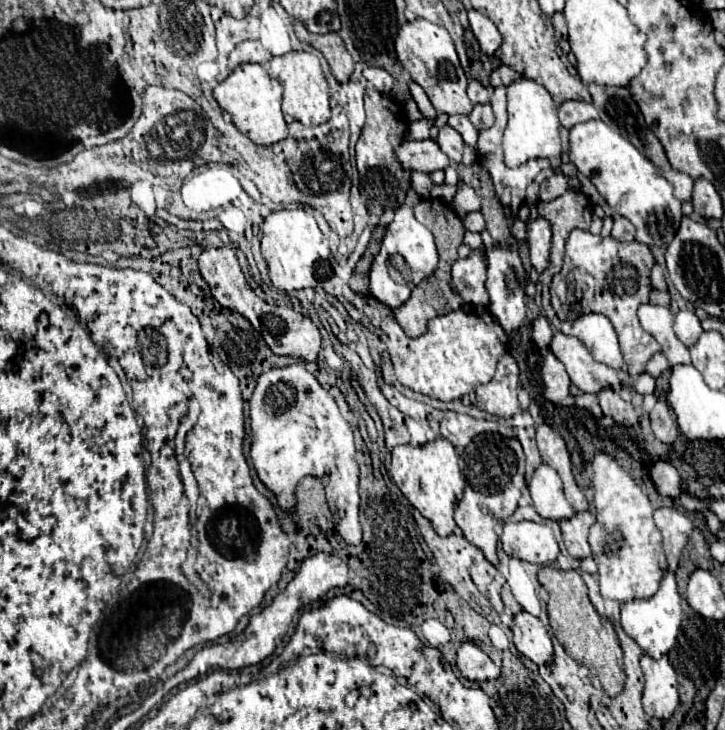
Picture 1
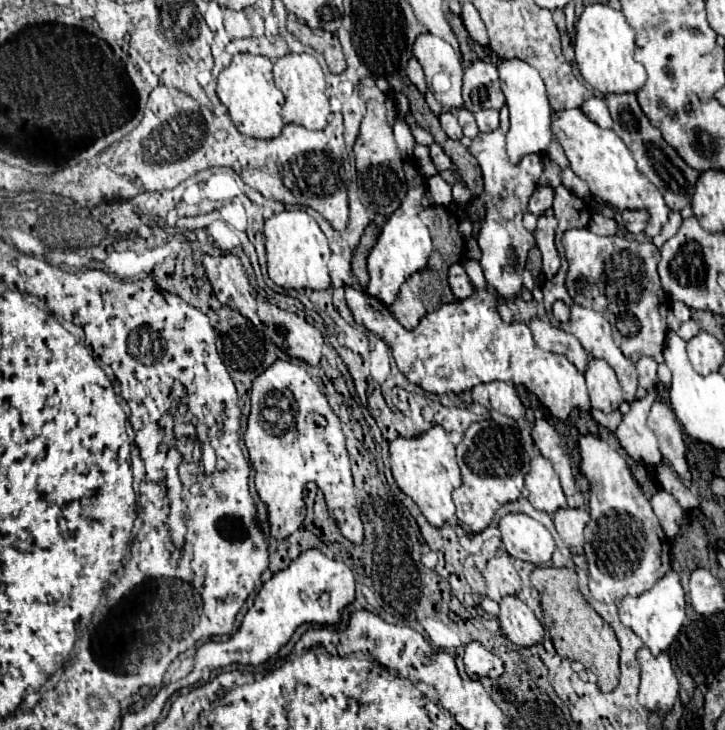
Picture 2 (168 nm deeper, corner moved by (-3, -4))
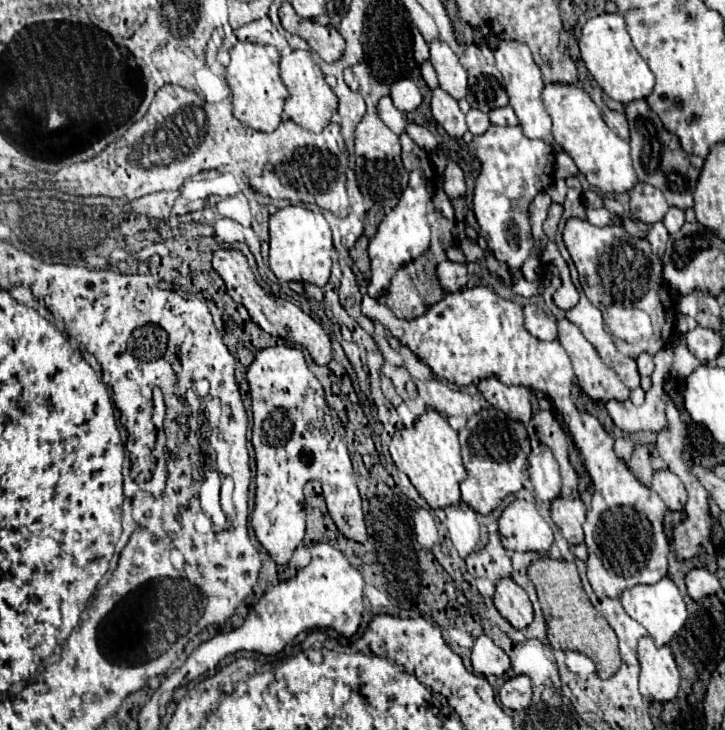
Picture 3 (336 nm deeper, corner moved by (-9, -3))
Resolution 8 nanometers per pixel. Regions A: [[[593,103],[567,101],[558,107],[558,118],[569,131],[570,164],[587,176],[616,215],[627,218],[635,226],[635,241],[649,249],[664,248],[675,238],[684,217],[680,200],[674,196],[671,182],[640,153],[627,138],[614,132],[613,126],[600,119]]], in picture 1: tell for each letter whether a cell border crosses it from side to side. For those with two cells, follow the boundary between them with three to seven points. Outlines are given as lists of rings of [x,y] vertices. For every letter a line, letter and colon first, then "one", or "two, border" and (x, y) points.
A: two, border (599, 118), (591, 118), (575, 123), (569, 129)

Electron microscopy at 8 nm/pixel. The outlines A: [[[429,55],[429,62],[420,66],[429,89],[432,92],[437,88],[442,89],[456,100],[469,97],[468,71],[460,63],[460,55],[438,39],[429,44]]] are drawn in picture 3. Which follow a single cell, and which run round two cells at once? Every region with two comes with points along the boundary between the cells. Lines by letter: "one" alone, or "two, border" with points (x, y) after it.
A: two, border (429, 61), (436, 74), (439, 87)

